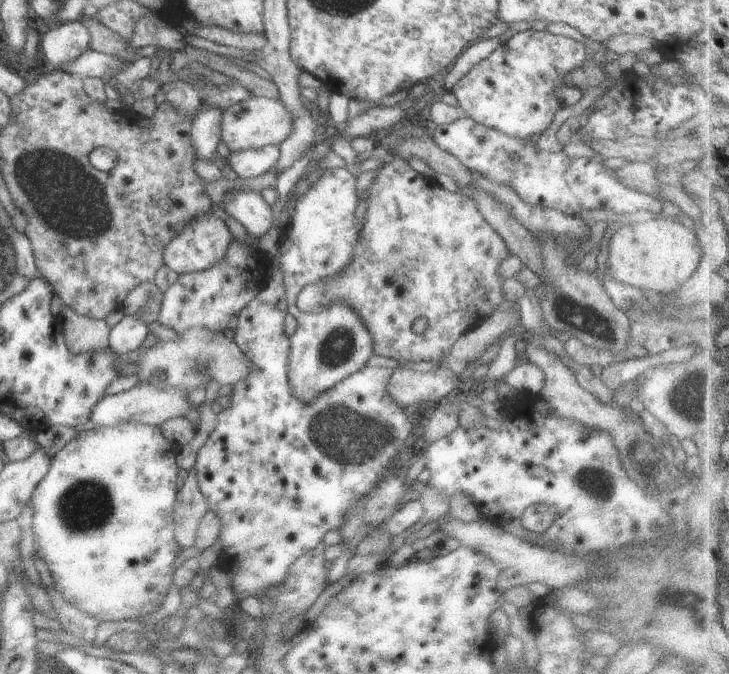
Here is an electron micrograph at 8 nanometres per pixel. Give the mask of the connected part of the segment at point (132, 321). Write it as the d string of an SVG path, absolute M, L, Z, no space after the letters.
M124 316L109 333L109 347L118 352L118 356L127 356L143 344L149 334L144 322L134 316Z

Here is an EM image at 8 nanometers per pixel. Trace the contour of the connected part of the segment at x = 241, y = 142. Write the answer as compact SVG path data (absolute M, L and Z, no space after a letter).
M258 97L232 104L222 112L220 120L220 136L222 141L228 147L228 154L232 152L244 152L252 148L262 148L266 145L280 145L288 136L292 134L292 114L290 110L282 104L282 100L272 97Z

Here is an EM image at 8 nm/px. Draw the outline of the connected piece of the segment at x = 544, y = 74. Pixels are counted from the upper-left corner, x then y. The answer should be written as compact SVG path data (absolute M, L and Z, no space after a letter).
M534 29L516 32L510 39L504 39L500 46L484 60L474 64L465 76L462 76L451 92L458 100L458 108L464 112L468 118L474 122L494 128L506 136L522 138L522 140L532 141L532 134L544 132L552 120L556 118L560 110L560 100L555 96L556 88L564 84L564 74L572 72L574 68L580 68L587 61L587 50L582 42L577 42L572 38L555 36L548 31L535 31Z

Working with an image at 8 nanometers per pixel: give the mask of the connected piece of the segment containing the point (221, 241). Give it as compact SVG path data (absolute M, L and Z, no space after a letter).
M214 214L198 216L198 218L190 220L190 226L186 224L180 234L164 248L164 263L178 276L192 274L192 272L198 274L202 270L206 272L208 268L220 264L220 260L224 260L224 256L230 248L230 240L232 240L230 230L226 228L226 224L222 220L218 220Z

